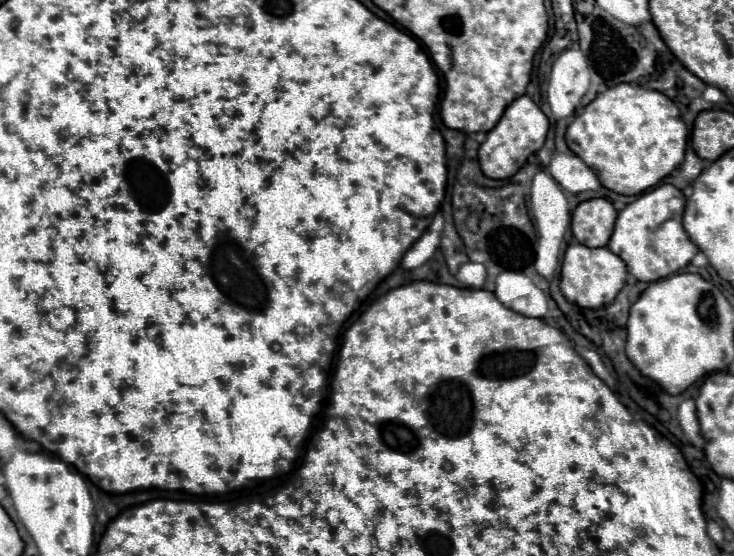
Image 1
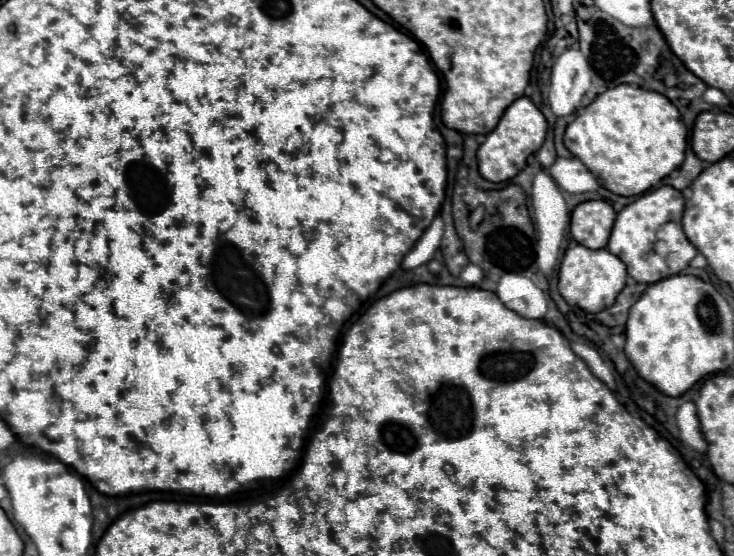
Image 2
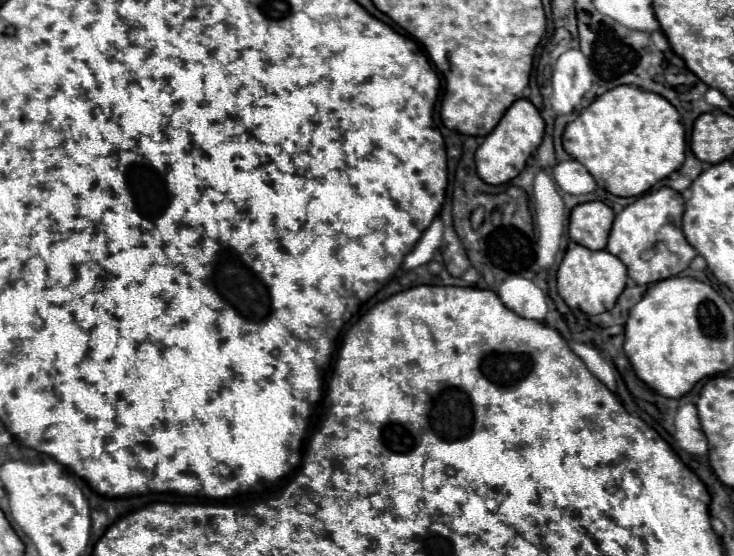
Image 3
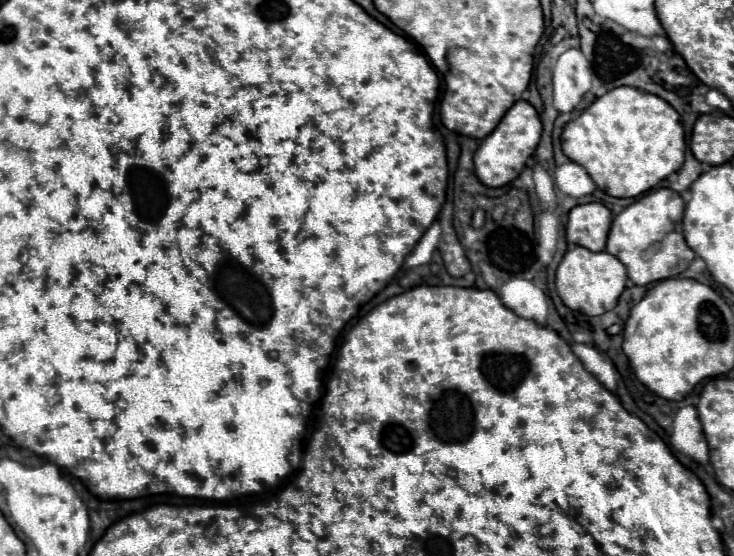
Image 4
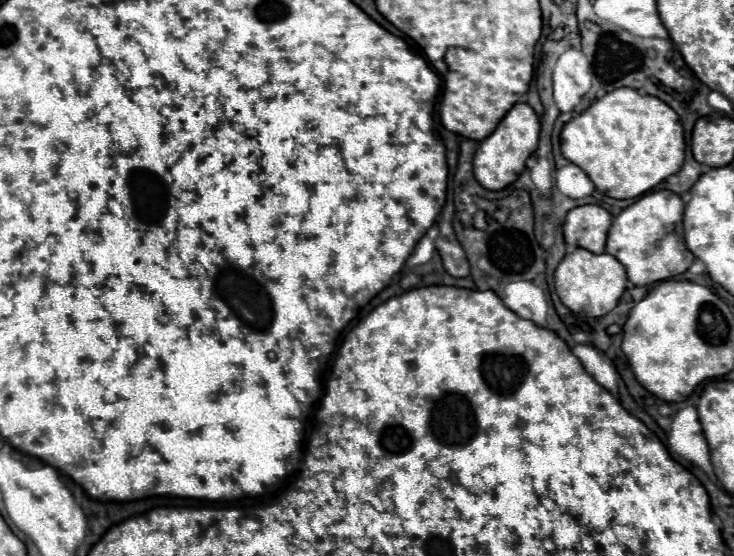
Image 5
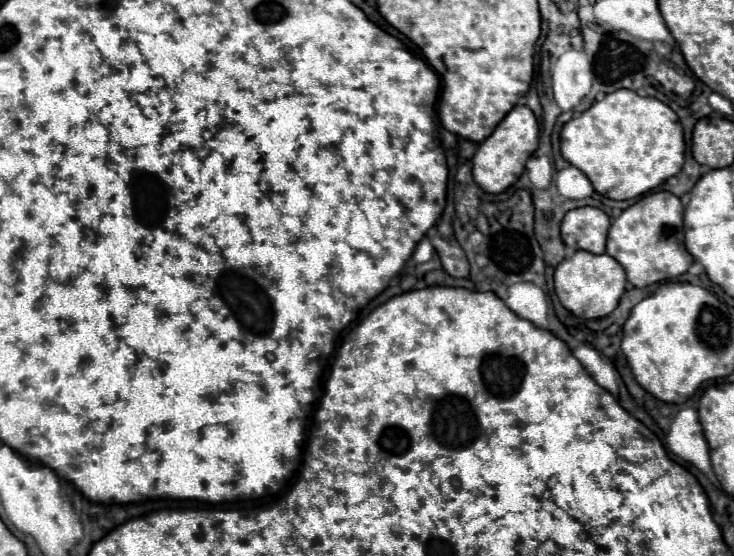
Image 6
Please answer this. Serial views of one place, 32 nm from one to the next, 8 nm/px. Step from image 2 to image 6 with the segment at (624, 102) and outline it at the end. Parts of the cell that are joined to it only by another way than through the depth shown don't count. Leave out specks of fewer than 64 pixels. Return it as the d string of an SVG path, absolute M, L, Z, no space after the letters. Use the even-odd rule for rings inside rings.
M628 88L606 94L600 102L594 102L586 112L566 122L560 132L560 150L564 160L580 168L588 176L588 180L592 180L596 192L612 200L638 198L660 186L670 176L678 174L684 164L684 136L676 112L660 100L650 96L638 96Z

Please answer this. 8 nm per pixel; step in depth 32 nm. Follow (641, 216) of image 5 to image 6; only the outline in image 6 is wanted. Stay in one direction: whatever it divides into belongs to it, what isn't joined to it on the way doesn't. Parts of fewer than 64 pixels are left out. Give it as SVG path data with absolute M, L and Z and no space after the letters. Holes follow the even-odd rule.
M660 190L642 196L612 222L606 242L606 254L616 258L624 266L628 282L632 286L646 288L658 282L674 280L692 266L694 258L684 246L682 212L684 206L680 198L672 192Z

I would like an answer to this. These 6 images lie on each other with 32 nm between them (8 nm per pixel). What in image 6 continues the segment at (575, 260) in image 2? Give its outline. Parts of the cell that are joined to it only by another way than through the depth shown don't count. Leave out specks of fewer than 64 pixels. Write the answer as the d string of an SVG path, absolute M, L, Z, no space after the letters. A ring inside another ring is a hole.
M576 250L572 258L566 258L558 264L554 272L554 288L562 306L568 308L572 314L580 318L602 318L618 306L620 296L626 290L626 274L624 268L608 254Z

